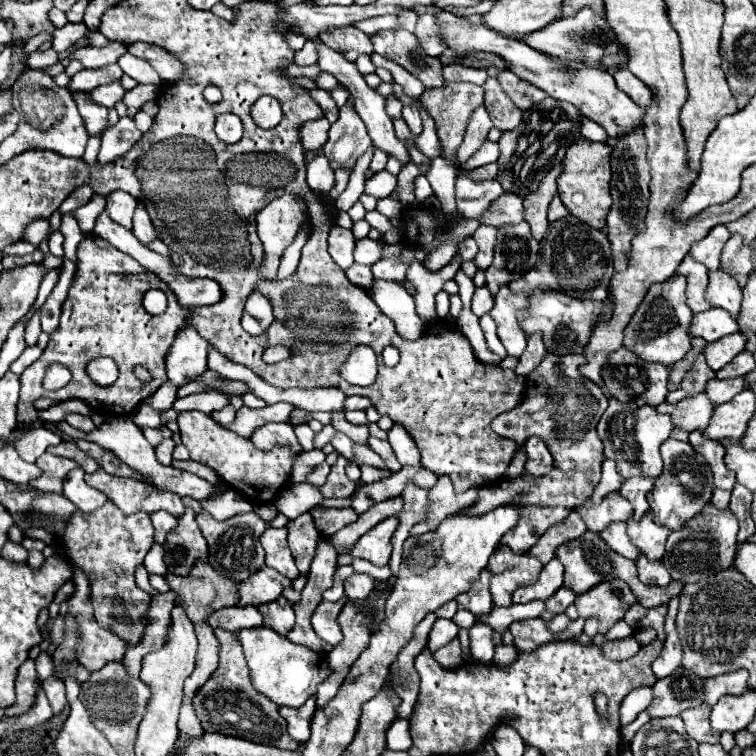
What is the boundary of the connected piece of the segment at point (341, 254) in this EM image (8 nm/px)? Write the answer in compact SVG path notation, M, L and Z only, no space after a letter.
M332 226L330 238L328 238L328 252L334 258L334 262L342 268L348 270L354 264L352 252L354 252L354 234L352 230L344 230L340 226Z

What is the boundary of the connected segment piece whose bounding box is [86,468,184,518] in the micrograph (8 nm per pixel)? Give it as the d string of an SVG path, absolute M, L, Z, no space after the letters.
M100 468L94 474L86 474L86 482L92 488L102 490L124 514L154 514L158 510L166 510L176 518L184 514L184 504L176 494L156 490L156 486L144 484L134 478L112 476Z

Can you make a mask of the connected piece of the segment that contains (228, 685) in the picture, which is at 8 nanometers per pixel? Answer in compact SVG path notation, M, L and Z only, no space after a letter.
M216 630L216 638L220 640L220 666L212 674L212 678L198 690L194 696L194 710L202 722L202 728L206 732L222 732L228 736L238 736L250 742L270 744L284 750L298 750L298 742L290 738L286 730L286 720L280 716L278 706L258 694L250 680L250 670L242 654L242 646L236 634L226 630Z

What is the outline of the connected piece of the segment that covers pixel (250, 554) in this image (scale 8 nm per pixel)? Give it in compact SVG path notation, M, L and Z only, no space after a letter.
M202 512L198 514L198 524L210 546L208 562L214 566L216 572L224 574L226 578L232 578L234 582L244 582L252 574L256 574L256 570L264 568L264 550L258 538L266 530L266 522L258 514L246 512L246 514L232 516L224 522L218 522L212 516L208 516L206 512Z

